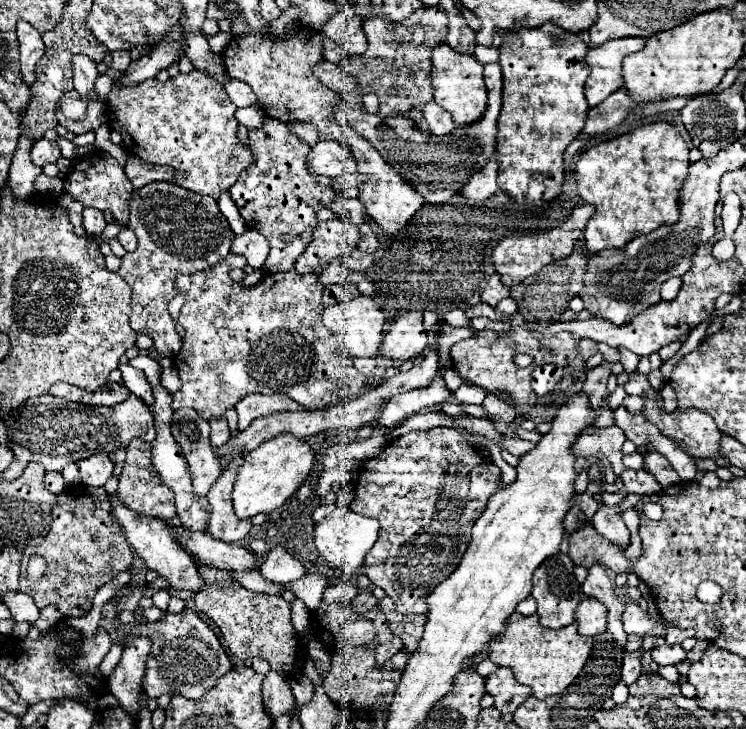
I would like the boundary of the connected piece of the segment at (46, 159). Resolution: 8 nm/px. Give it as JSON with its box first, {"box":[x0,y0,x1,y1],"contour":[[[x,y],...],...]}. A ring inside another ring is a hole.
{"box":[30,139,60,167],"contour":[[[42,139],[32,145],[30,157],[32,157],[34,165],[44,167],[46,163],[56,163],[60,159],[60,147],[48,139]]]}

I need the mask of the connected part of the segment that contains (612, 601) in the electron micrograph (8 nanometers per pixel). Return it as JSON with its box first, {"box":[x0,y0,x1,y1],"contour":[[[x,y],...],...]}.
{"box":[582,565,628,645],"contour":[[[592,565],[592,569],[588,569],[588,577],[582,585],[582,591],[586,595],[596,597],[602,603],[606,603],[606,607],[608,607],[608,631],[614,633],[618,645],[624,645],[626,637],[628,637],[622,631],[622,617],[620,617],[620,613],[624,611],[624,603],[618,599],[618,591],[616,591],[616,587],[612,587],[612,581],[602,565]]]}

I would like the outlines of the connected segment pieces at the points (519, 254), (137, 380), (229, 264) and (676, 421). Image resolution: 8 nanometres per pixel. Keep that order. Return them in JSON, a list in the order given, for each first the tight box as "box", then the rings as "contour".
[{"box":[492,229,580,287],"contour":[[[564,229],[538,231],[530,235],[520,235],[520,237],[506,237],[504,241],[500,241],[500,245],[494,249],[494,255],[492,255],[496,273],[500,275],[500,281],[506,287],[514,287],[522,283],[528,275],[538,273],[544,265],[572,255],[578,237],[580,237],[580,231],[564,231]]]},{"box":[120,365,152,407],"contour":[[[122,365],[120,371],[122,371],[122,381],[132,391],[132,395],[140,397],[148,407],[152,407],[152,385],[148,385],[148,379],[144,377],[144,373],[140,373],[130,365]]]},{"box":[172,254,368,419],"contour":[[[229,254],[224,261],[204,273],[176,277],[176,291],[186,297],[180,309],[180,325],[186,329],[180,353],[174,357],[174,365],[180,373],[180,389],[172,395],[172,411],[192,407],[202,419],[224,415],[228,407],[234,407],[248,393],[284,393],[310,409],[324,409],[332,403],[340,403],[360,395],[368,385],[368,377],[352,365],[350,357],[340,353],[340,337],[322,323],[322,291],[318,275],[298,275],[296,271],[270,273],[258,285],[246,289],[232,281],[230,271],[244,268],[246,258]]]},{"box":[642,395,730,467],"contour":[[[654,395],[648,397],[642,412],[649,422],[652,421],[658,428],[658,425],[660,425],[660,429],[662,429],[662,433],[666,437],[672,437],[672,439],[680,441],[680,445],[684,445],[684,449],[688,449],[688,453],[692,453],[692,457],[696,457],[696,459],[712,459],[718,467],[730,467],[730,461],[722,455],[722,447],[720,447],[722,433],[716,427],[714,419],[708,417],[706,413],[702,413],[698,409],[690,409],[690,411],[680,411],[680,413],[674,411],[674,413],[662,413],[661,415],[662,410],[657,406]]]}]

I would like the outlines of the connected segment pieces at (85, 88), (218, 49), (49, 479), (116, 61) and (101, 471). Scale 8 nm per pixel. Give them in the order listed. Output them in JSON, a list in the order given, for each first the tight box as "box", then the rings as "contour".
[{"box":[72,55,100,99],"contour":[[[74,55],[72,67],[74,67],[74,89],[80,93],[80,97],[100,99],[100,95],[94,91],[94,81],[100,75],[96,63],[84,55]]]},{"box":[208,33,232,55],"contour":[[[216,33],[214,37],[210,37],[210,39],[208,39],[208,43],[210,43],[212,51],[214,51],[216,55],[220,55],[220,53],[226,49],[226,45],[230,43],[230,39],[232,39],[232,35],[230,35],[230,33]]]},{"box":[44,473,66,493],"contour":[[[46,473],[44,475],[44,487],[48,491],[52,491],[52,493],[62,493],[64,487],[66,487],[66,483],[64,483],[64,479],[62,479],[60,473]]]},{"box":[112,51,132,73],"contour":[[[114,51],[112,53],[112,67],[114,69],[118,69],[118,71],[124,73],[130,63],[132,63],[132,57],[130,57],[128,51]]]},{"box":[78,453,114,487],"contour":[[[96,453],[84,461],[78,461],[82,483],[90,487],[104,487],[104,483],[112,477],[114,463],[110,461],[108,455]]]}]

